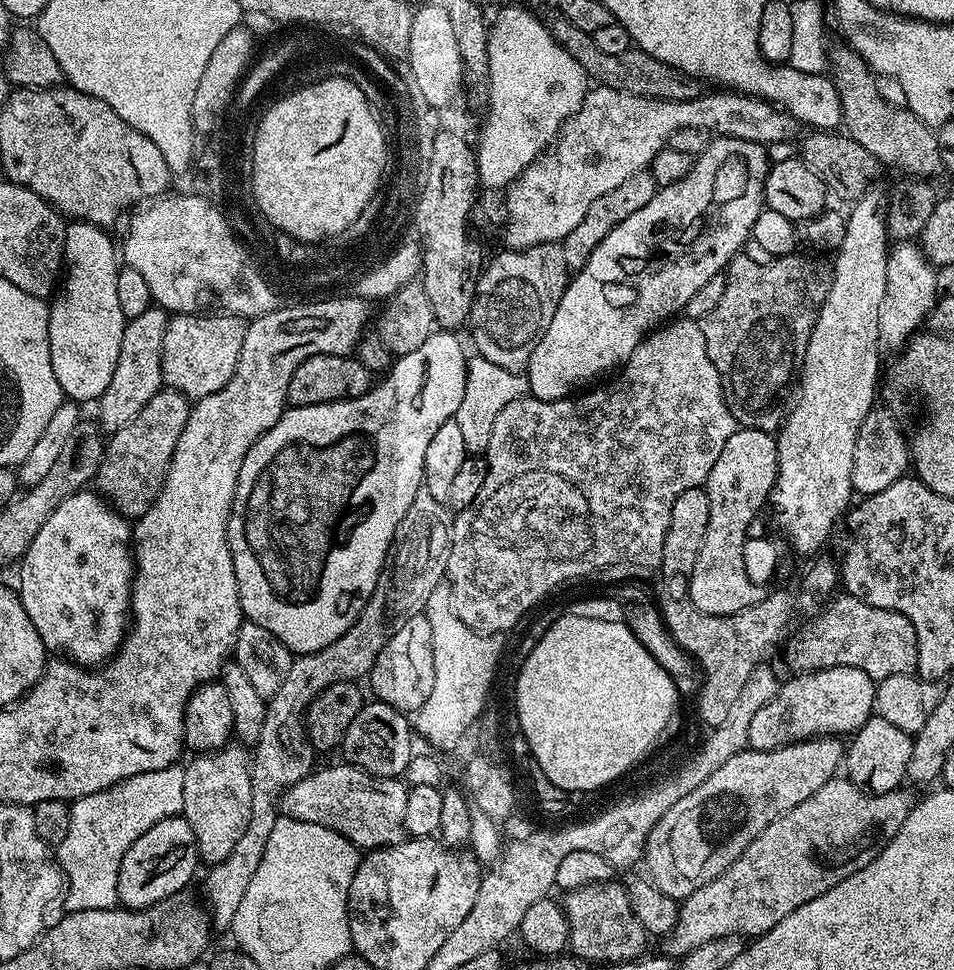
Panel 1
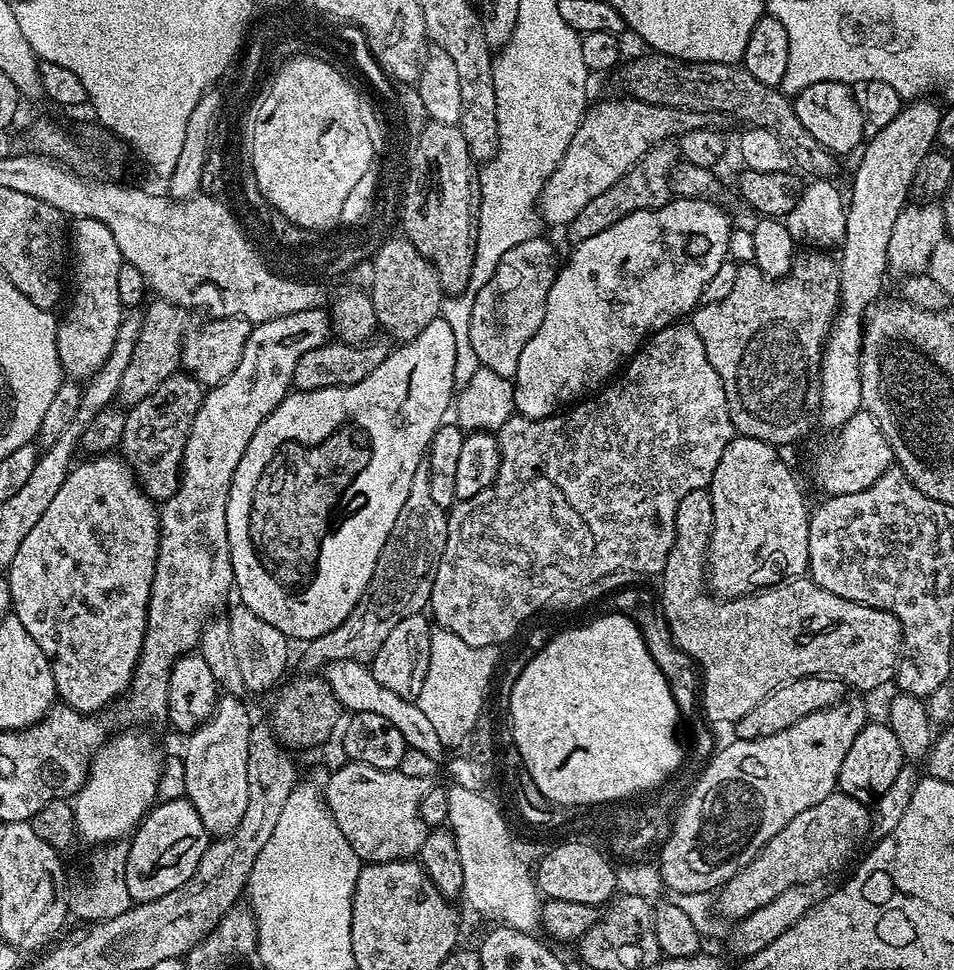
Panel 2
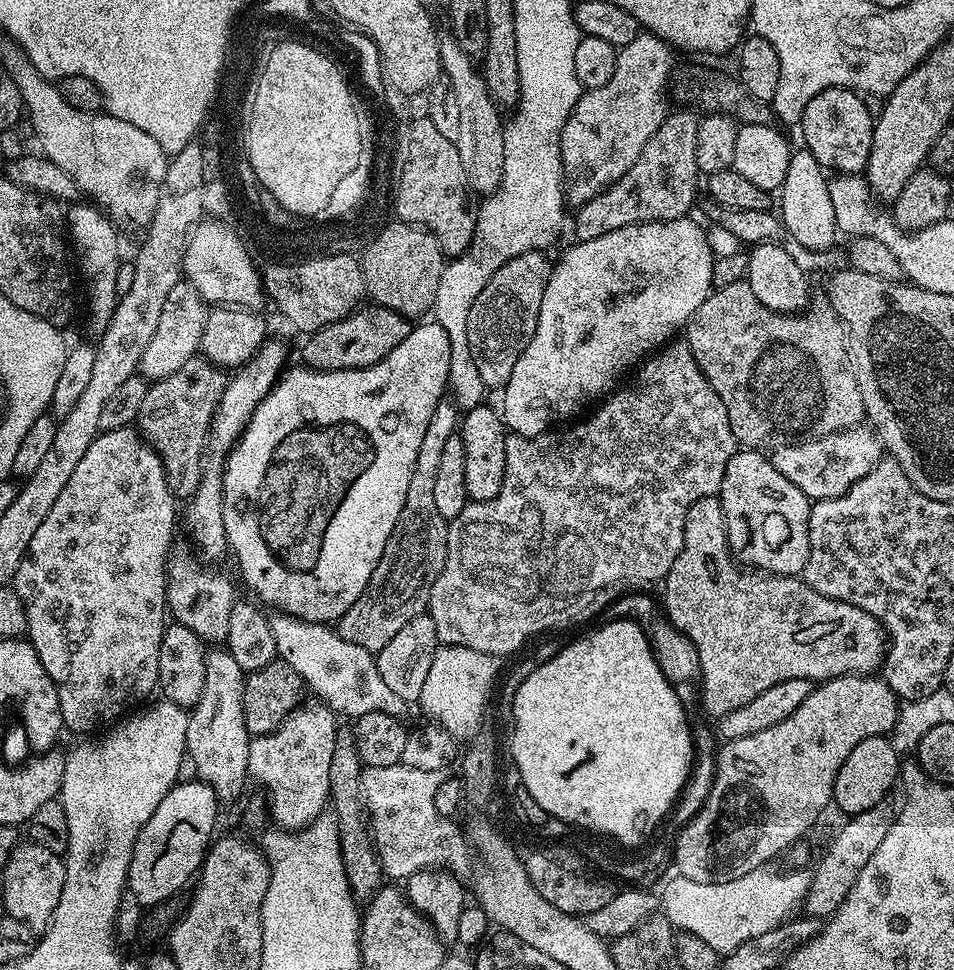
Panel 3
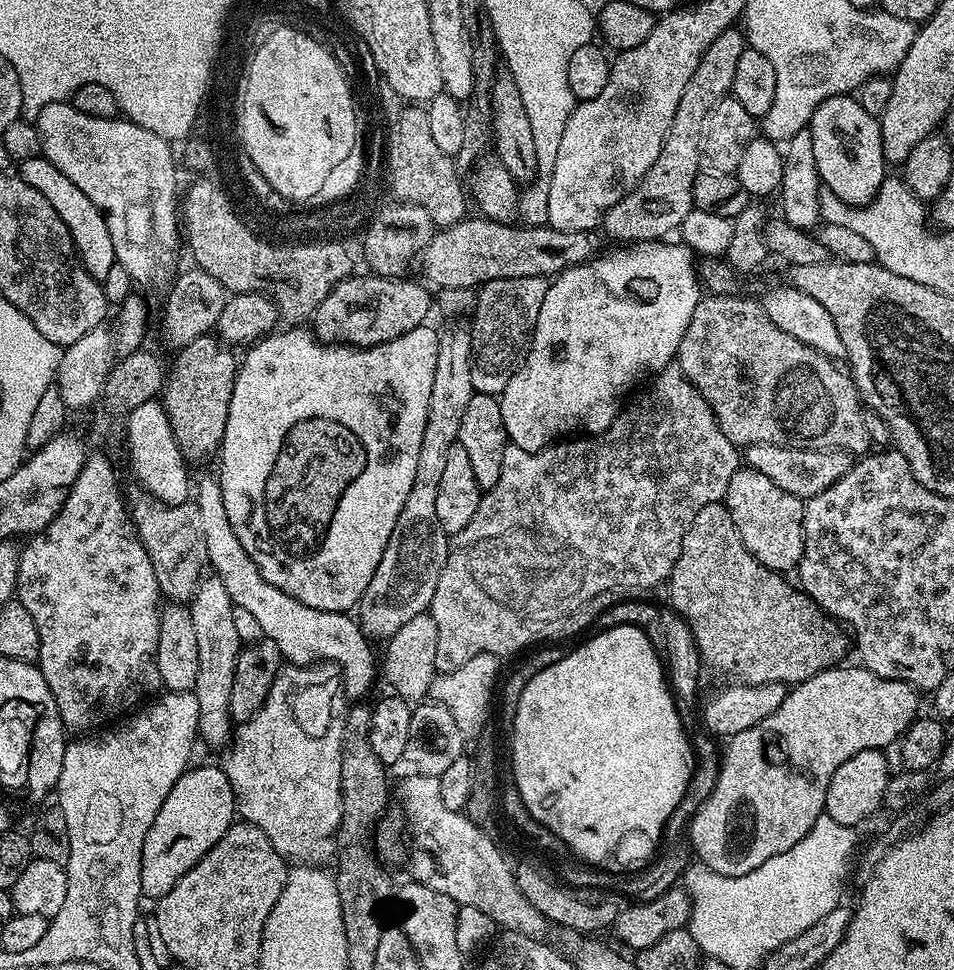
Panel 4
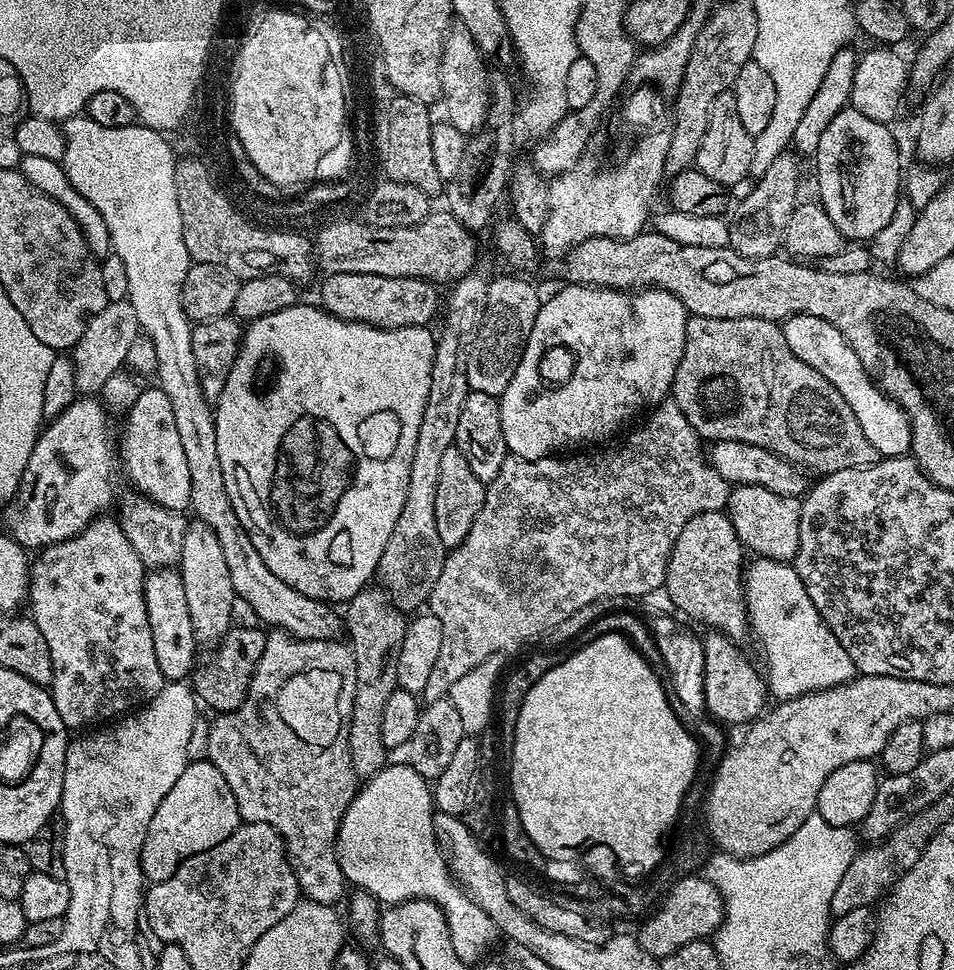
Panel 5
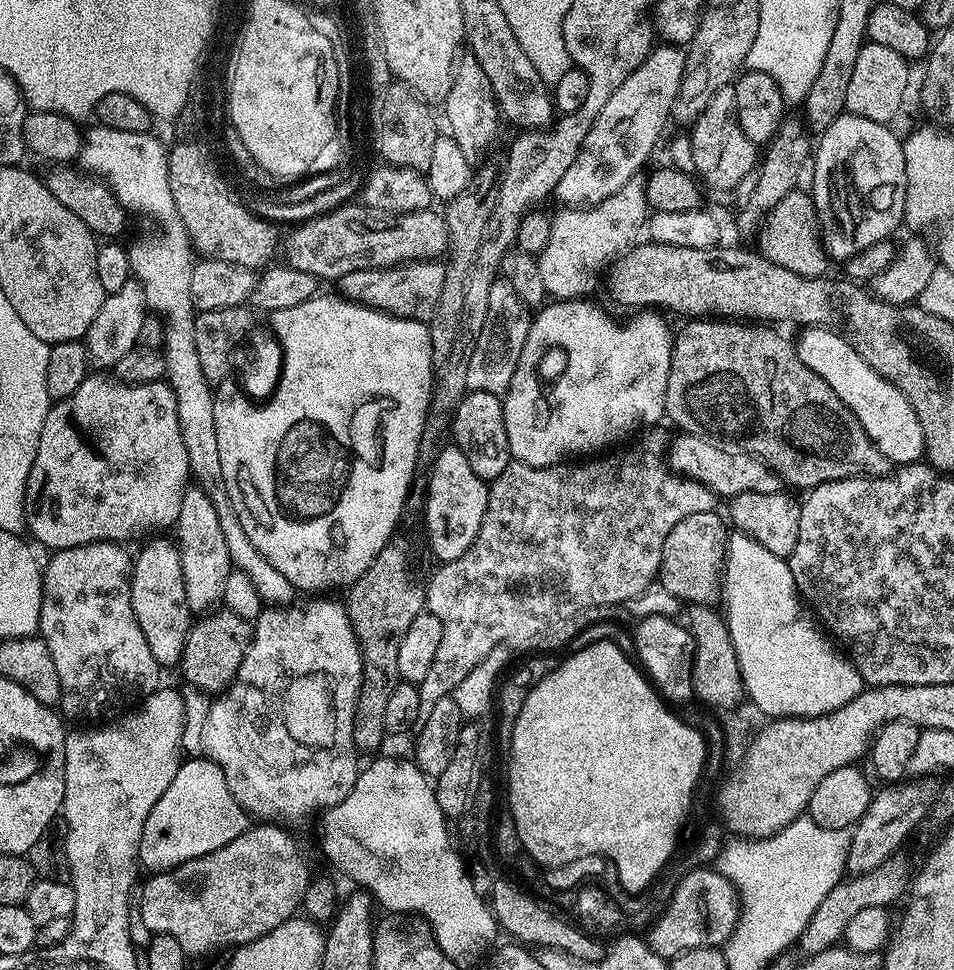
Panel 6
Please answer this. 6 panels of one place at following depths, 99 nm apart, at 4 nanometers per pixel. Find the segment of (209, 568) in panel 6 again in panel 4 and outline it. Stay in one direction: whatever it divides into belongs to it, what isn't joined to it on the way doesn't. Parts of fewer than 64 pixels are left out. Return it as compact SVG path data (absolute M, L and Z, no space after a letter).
M208 574L201 579L190 601L194 618L194 634L198 641L198 678L195 693L198 698L198 736L209 749L220 750L232 739L234 721L230 714L230 690L234 688L234 666L242 647L238 638L238 629L234 627L234 605L230 594L226 594L226 586L215 574Z

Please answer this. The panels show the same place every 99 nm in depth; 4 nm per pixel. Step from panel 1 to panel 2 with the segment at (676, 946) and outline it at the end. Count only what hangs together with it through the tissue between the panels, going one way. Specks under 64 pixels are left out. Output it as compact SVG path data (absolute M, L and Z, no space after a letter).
M831 792L818 806L810 806L810 810L802 810L798 818L790 818L746 867L719 888L714 896L719 915L729 916L729 921L735 922L754 914L754 910L766 906L766 902L774 902L774 898L778 898L782 890L790 890L790 886L823 881L831 868L846 863L856 848L865 847L864 839L873 828L874 816L869 805L850 798L845 792Z

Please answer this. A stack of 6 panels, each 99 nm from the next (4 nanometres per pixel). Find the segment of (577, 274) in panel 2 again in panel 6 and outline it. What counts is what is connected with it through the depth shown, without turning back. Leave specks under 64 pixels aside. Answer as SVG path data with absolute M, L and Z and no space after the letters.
M565 300L548 302L539 309L535 318L529 323L526 346L522 346L522 358L518 358L518 370L514 370L514 378L508 391L504 393L504 421L506 422L506 438L512 451L512 459L520 460L535 468L549 468L551 464L563 464L577 458L592 458L597 454L607 453L615 449L631 432L639 428L648 428L659 420L665 419L664 395L666 394L666 378L670 378L670 358L672 357L673 333L668 333L664 324L628 324L625 328L616 328L616 324L604 312L595 312L588 302Z

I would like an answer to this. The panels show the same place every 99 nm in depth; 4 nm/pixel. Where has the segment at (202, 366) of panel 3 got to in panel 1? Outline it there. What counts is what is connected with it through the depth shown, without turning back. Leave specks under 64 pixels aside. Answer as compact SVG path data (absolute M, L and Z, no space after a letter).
M164 386L154 394L154 398L150 398L150 402L146 402L146 406L142 406L142 410L138 410L133 420L107 437L102 466L94 484L99 495L121 516L138 518L154 503L164 484L164 475L168 473L174 446L178 438L182 438L190 413L192 404L188 397Z

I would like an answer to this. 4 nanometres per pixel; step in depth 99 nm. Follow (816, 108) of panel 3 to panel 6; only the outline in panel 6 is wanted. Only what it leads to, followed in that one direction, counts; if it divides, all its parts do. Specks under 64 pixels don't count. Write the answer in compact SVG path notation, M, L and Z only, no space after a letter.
M845 114L838 117L825 132L819 133L814 159L810 164L810 195L816 207L816 223L822 247L833 261L846 262L854 254L866 250L866 246L889 239L893 235L891 232L904 224L906 178L910 169L906 166L901 137L896 137L890 129L888 124Z

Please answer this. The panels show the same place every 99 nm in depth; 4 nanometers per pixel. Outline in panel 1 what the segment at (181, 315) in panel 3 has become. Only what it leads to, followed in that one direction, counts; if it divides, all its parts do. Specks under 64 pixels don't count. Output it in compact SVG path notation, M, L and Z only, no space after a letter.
M159 306L148 308L138 318L127 321L122 334L122 350L118 350L118 366L114 366L114 378L110 378L110 386L99 398L100 416L98 423L105 433L118 431L126 422L130 422L154 398L164 384L162 374L162 338L166 338L166 326L169 313Z

